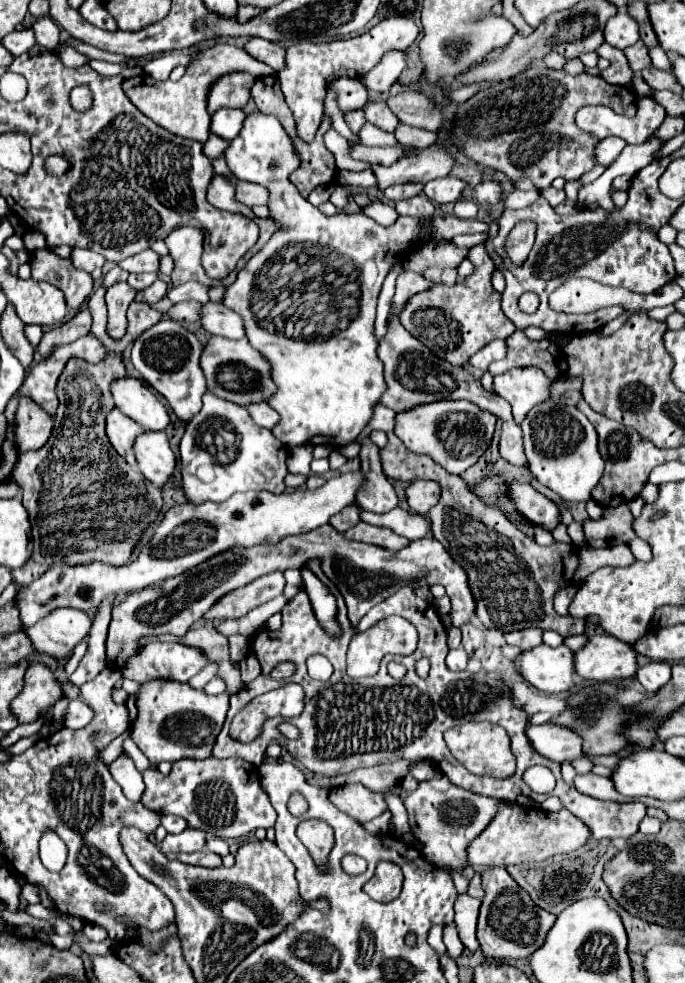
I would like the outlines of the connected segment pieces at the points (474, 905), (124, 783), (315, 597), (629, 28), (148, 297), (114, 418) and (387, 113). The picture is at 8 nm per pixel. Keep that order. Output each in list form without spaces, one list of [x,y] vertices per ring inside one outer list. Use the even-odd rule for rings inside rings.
[[[458,895],[454,911],[456,911],[456,927],[460,941],[466,949],[476,951],[480,945],[476,941],[476,919],[478,919],[480,901],[472,899],[470,895]]]
[[[120,755],[114,763],[110,763],[110,771],[112,771],[112,777],[120,783],[124,795],[130,801],[140,801],[144,791],[144,781],[142,781],[142,775],[136,771],[132,757]]]
[[[306,567],[300,569],[302,571],[302,579],[304,579],[304,589],[308,591],[308,597],[312,601],[312,607],[316,611],[316,617],[320,621],[320,625],[330,633],[336,635],[336,599],[332,597],[332,593],[328,591],[328,587],[316,579],[316,575],[312,575]]]
[[[620,9],[606,25],[604,31],[604,39],[606,43],[610,43],[616,49],[626,49],[632,43],[636,43],[640,39],[638,33],[638,23],[634,17],[630,17],[624,9]]]
[[[156,279],[150,287],[146,287],[144,291],[138,291],[138,293],[136,293],[136,301],[144,301],[144,303],[154,305],[154,303],[158,303],[164,295],[166,295],[166,283],[160,281],[160,279]]]
[[[120,409],[110,411],[110,415],[108,415],[108,439],[120,455],[126,455],[128,451],[132,451],[136,437],[142,433],[144,433],[144,427],[140,427],[130,417],[122,415]]]
[[[370,103],[364,113],[366,113],[366,119],[370,123],[374,123],[376,127],[380,127],[380,129],[384,129],[388,133],[394,133],[396,127],[398,127],[398,123],[400,123],[398,117],[384,103]]]

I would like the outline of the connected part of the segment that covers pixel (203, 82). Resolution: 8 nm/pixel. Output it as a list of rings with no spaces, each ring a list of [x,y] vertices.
[[[216,43],[204,51],[200,51],[200,55],[194,59],[194,63],[190,67],[186,67],[186,73],[180,81],[154,81],[148,75],[138,75],[132,79],[126,79],[122,83],[124,93],[132,99],[132,103],[150,119],[154,119],[154,123],[158,123],[160,127],[172,131],[174,135],[186,137],[186,139],[196,139],[200,143],[204,143],[210,135],[210,115],[206,111],[206,97],[210,87],[224,75],[228,73],[236,73],[236,71],[244,71],[250,73],[254,77],[264,77],[274,73],[268,65],[264,65],[262,61],[256,61],[254,57],[250,57],[244,49],[238,49],[234,45],[226,45],[226,43]]]

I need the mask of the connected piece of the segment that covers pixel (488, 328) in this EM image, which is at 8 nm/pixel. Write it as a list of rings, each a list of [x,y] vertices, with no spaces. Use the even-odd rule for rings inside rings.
[[[480,243],[468,253],[476,263],[474,275],[454,283],[452,287],[434,287],[414,295],[408,301],[408,307],[402,311],[402,325],[420,339],[434,355],[444,357],[448,363],[462,367],[476,351],[488,345],[494,339],[508,339],[516,327],[500,309],[500,293],[492,289],[490,275],[496,269],[492,257],[486,251],[486,245]]]

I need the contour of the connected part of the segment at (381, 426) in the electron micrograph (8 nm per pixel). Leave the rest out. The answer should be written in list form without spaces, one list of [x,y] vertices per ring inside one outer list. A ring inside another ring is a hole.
[[[379,403],[374,409],[374,415],[372,416],[370,423],[364,428],[356,441],[361,443],[362,439],[369,436],[373,430],[384,431],[385,433],[393,431],[395,416],[396,412],[394,410]]]

